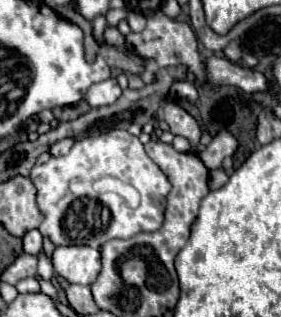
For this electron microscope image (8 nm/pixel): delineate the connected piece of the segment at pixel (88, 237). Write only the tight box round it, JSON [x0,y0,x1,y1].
[29,128,171,248]

